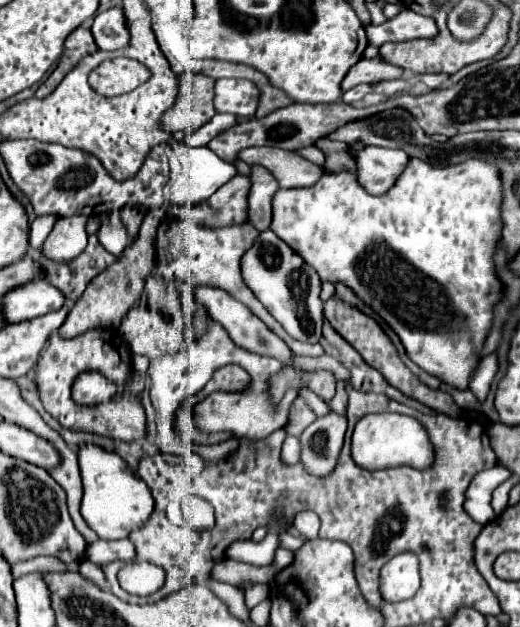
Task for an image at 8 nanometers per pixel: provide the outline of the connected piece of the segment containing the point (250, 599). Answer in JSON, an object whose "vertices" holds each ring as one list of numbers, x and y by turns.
{"vertices":[[250,584,245,589,245,604,249,610,255,607,260,601,269,596,269,589,266,584]]}

